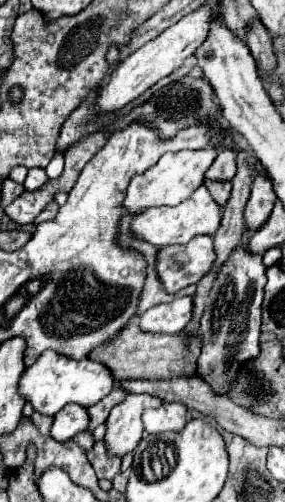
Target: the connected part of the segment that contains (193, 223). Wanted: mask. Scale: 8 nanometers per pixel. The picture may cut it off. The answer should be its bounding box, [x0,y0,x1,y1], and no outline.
[130,186,222,248]

